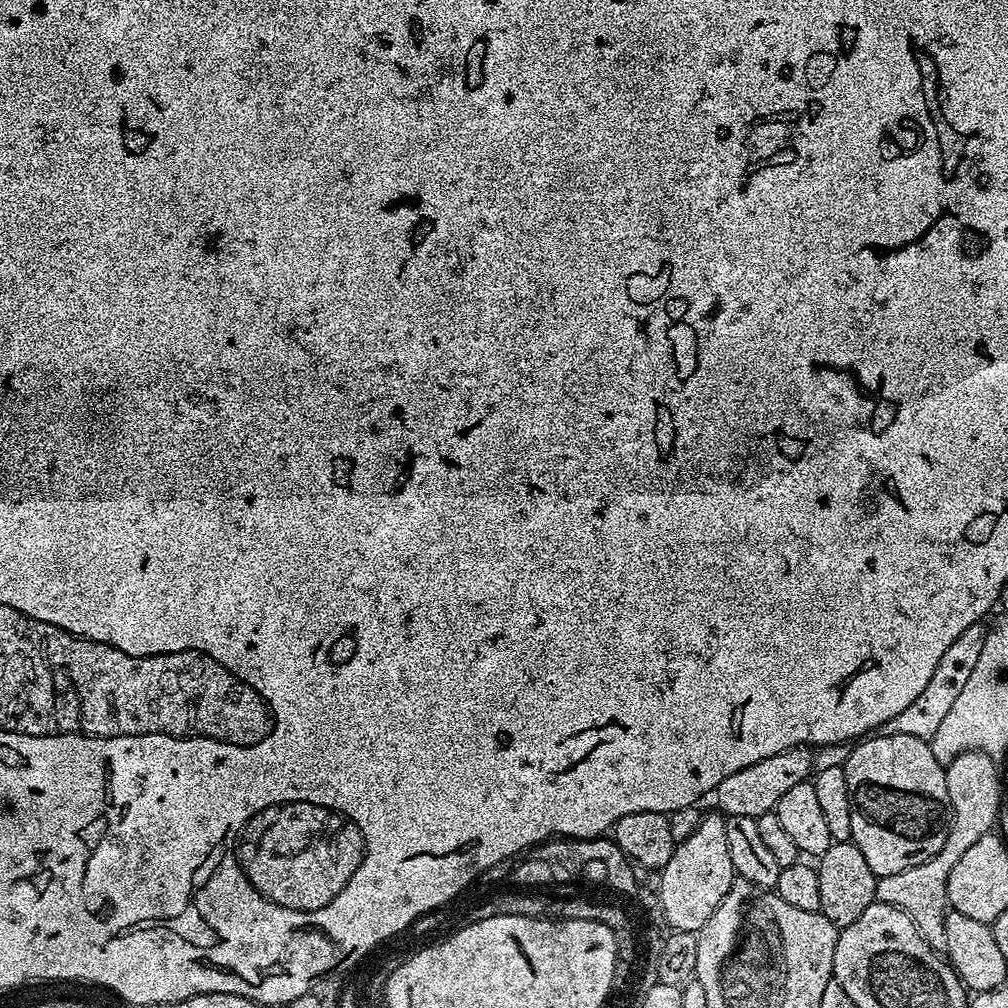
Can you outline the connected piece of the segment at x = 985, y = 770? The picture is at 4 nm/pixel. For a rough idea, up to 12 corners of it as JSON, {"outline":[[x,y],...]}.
{"outline":[[984,752],[944,770],[952,821],[934,858],[886,874],[877,901],[946,946],[946,886],[995,829],[1000,772]]}

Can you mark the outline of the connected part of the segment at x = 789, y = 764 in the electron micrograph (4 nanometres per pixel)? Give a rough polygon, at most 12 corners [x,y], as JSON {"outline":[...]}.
{"outline":[[807,747],[754,762],[722,778],[724,816],[773,811],[811,775]]}

